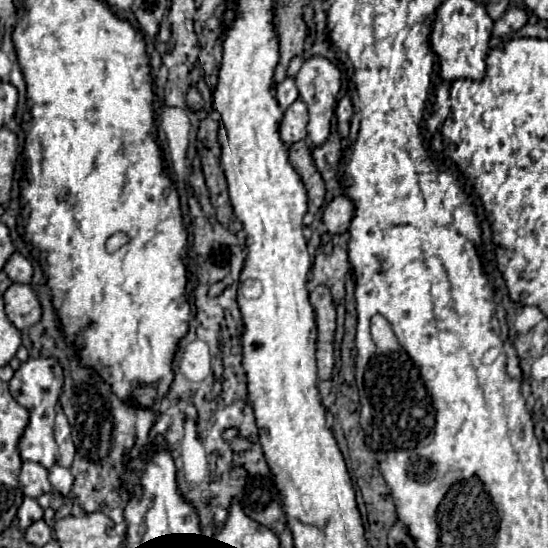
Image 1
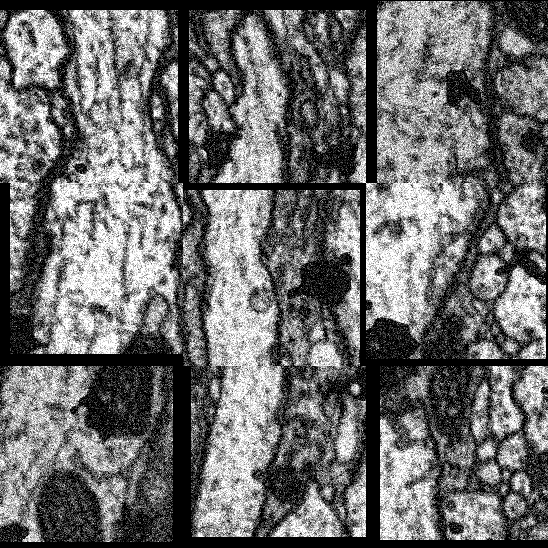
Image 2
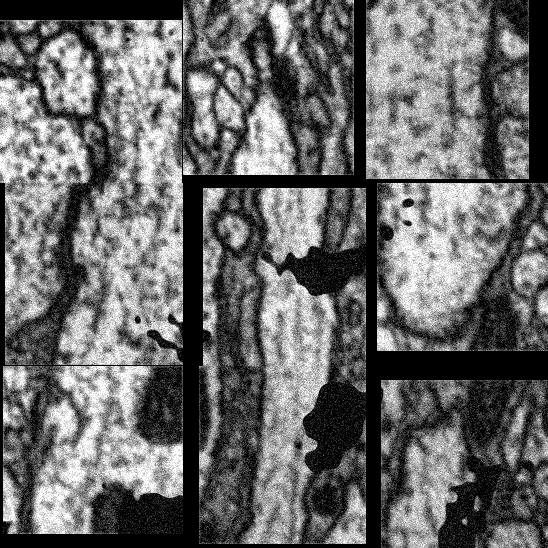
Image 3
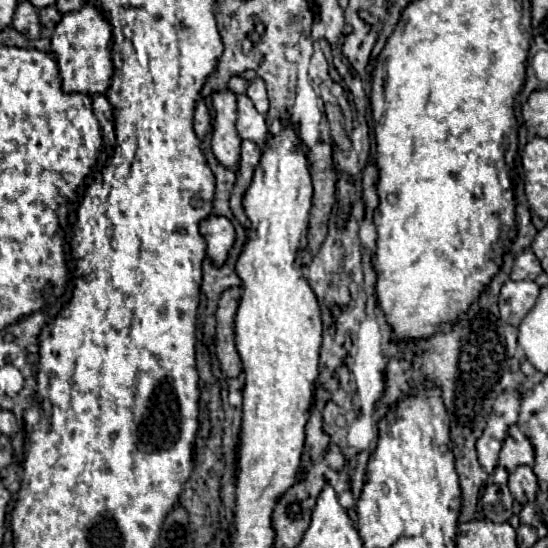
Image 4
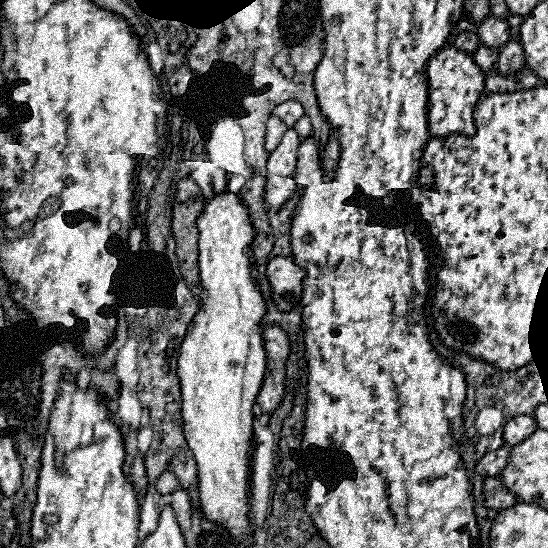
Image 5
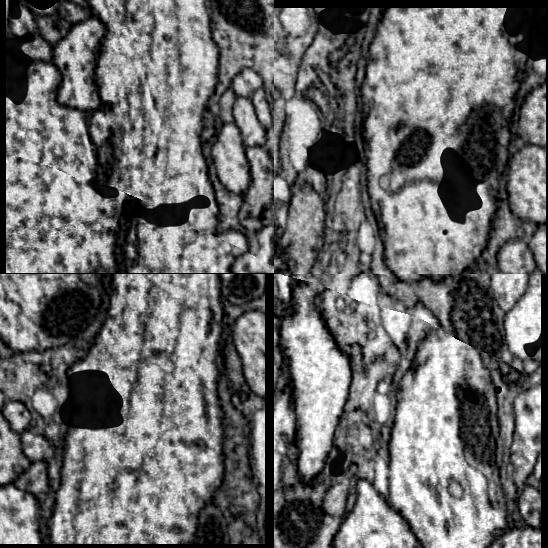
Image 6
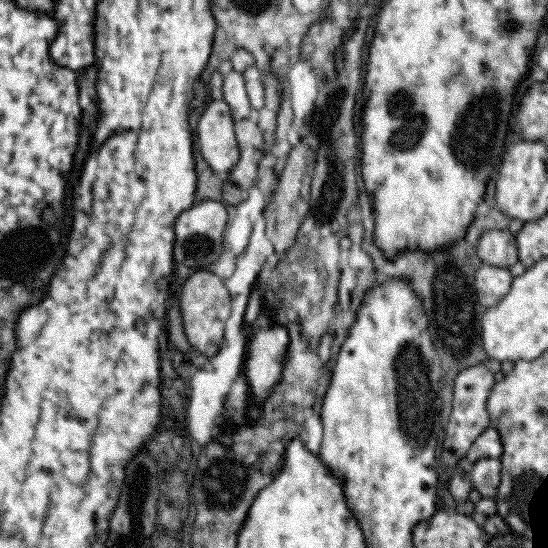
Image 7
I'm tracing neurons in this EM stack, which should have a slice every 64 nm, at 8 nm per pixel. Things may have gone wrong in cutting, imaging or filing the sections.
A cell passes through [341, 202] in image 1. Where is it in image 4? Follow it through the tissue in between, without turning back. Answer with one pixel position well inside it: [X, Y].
[219, 232]

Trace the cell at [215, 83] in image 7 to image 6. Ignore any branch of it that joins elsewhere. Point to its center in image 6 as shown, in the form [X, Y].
[228, 100]

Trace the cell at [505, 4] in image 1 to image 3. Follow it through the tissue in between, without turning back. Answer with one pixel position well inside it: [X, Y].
[30, 44]

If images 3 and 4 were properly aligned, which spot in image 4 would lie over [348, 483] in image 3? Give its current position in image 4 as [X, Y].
[323, 496]

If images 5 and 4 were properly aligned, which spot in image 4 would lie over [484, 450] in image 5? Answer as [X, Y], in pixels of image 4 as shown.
[14, 407]

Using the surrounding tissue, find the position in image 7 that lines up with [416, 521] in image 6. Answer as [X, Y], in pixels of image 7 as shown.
[344, 494]

